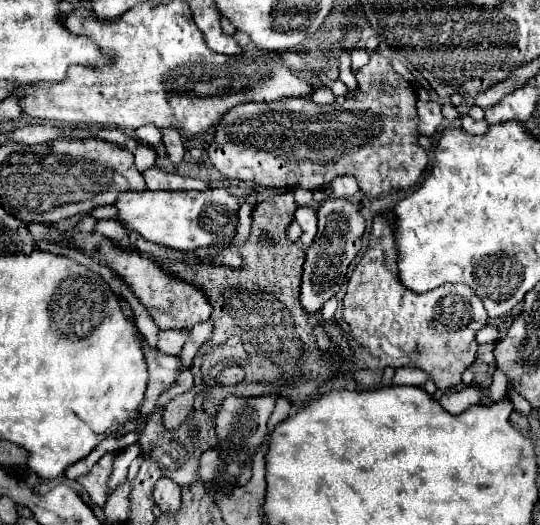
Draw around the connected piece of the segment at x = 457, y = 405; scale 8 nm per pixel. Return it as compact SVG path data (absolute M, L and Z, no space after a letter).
M470 386L470 388L464 388L460 392L454 392L454 394L446 394L442 396L440 404L450 412L450 414L462 414L462 410L466 410L472 404L478 404L482 398L480 390L476 386Z

